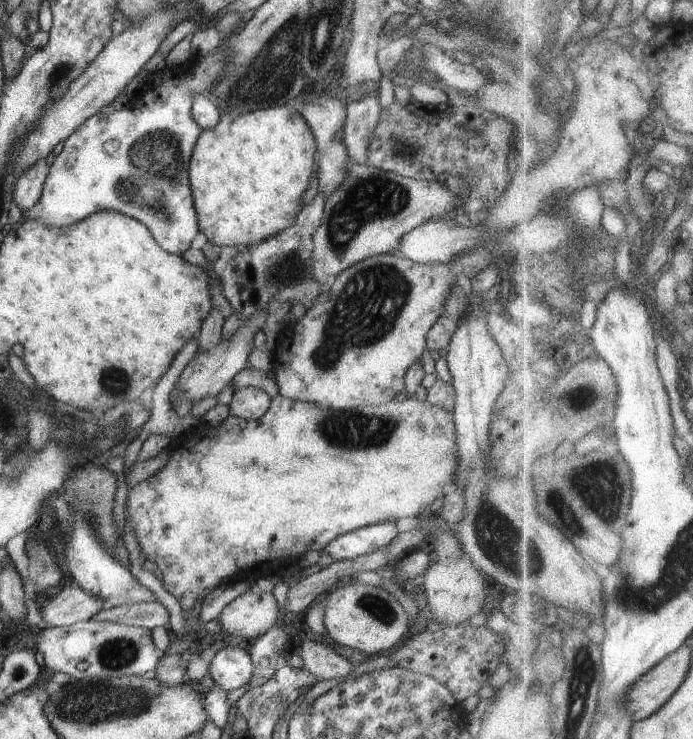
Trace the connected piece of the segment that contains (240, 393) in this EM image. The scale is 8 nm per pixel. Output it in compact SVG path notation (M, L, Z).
M244 387L233 392L232 401L227 405L233 417L257 420L270 408L271 396L260 389Z

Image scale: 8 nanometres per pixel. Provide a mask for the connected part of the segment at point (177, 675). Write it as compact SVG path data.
M173 636L173 642L170 649L167 649L165 655L157 662L155 666L155 679L164 686L173 687L177 684L190 682L185 672L187 667L180 666L180 658L184 645L178 644Z

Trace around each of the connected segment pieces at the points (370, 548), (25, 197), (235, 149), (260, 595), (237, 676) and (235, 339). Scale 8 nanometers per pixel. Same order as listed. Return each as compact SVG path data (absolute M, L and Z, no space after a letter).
M384 521L336 537L320 553L332 556L334 561L354 560L386 548L397 535L397 521Z
M46 159L39 160L24 170L15 180L13 186L14 206L17 205L22 212L32 208L34 203L40 200L48 173L49 167L46 164Z
M286 105L258 109L242 116L224 114L212 129L200 133L189 162L191 186L199 231L212 244L240 249L264 242L290 228L304 205L302 196L314 174L315 138L302 115Z
M255 587L230 602L216 620L221 624L221 634L228 634L235 639L240 638L240 641L248 643L266 634L275 625L282 625L284 629L291 623L291 618L292 616L288 612L284 617L280 616L278 601L276 601L272 591L264 592Z
M233 643L208 657L208 678L227 693L248 684L253 662L246 644Z
M268 309L255 315L246 327L240 327L232 334L230 340L221 340L217 347L212 347L210 351L198 353L188 362L181 372L179 379L175 384L187 399L194 404L206 397L216 397L222 392L222 389L231 382L232 378L244 367L249 365L248 354L252 350L254 334L262 330L267 319Z

